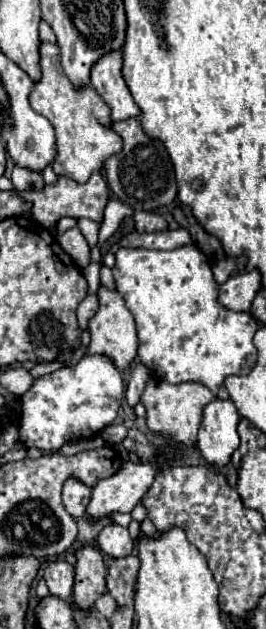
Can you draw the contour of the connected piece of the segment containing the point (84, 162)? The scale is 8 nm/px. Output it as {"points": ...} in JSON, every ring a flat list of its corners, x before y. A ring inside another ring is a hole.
{"points":[[52,43,40,45,42,55,42,79,34,85,34,91,30,95,30,103,36,113,44,115,54,131,56,131,56,159,52,163,52,169,56,175,70,177,78,183,86,183,88,177,94,171,100,171,104,167,104,161,122,151,122,137,112,129,110,109,108,105,98,97,98,93,92,87,78,89,70,83,70,79,64,75,60,65,60,49]]}

